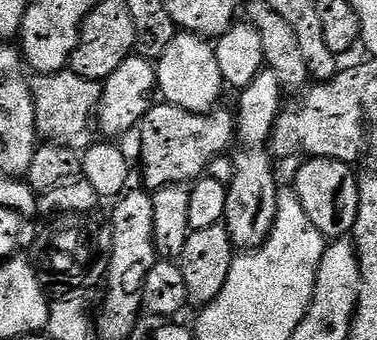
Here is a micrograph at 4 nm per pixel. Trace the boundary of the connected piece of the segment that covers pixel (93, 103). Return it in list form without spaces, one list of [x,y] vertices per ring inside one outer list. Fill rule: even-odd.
[[[64,68],[59,70],[55,74],[35,74],[34,77],[30,79],[31,84],[31,95],[35,98],[35,129],[38,131],[40,135],[43,134],[45,137],[44,139],[50,140],[52,143],[55,144],[63,144],[66,143],[68,140],[75,140],[71,138],[79,138],[82,136],[83,133],[86,132],[90,126],[93,126],[93,119],[96,117],[98,108],[99,108],[99,99],[103,97],[103,86],[100,85],[98,82],[91,82],[87,78],[82,78],[81,76],[77,76],[74,72],[71,71],[69,68]]]

